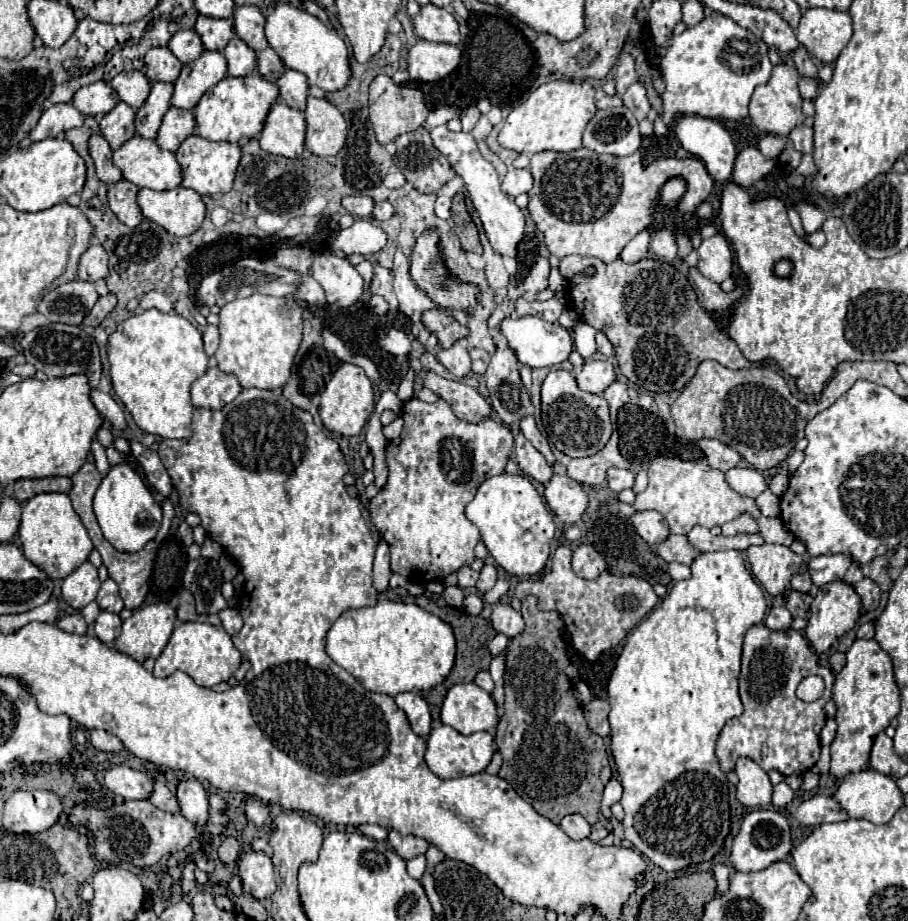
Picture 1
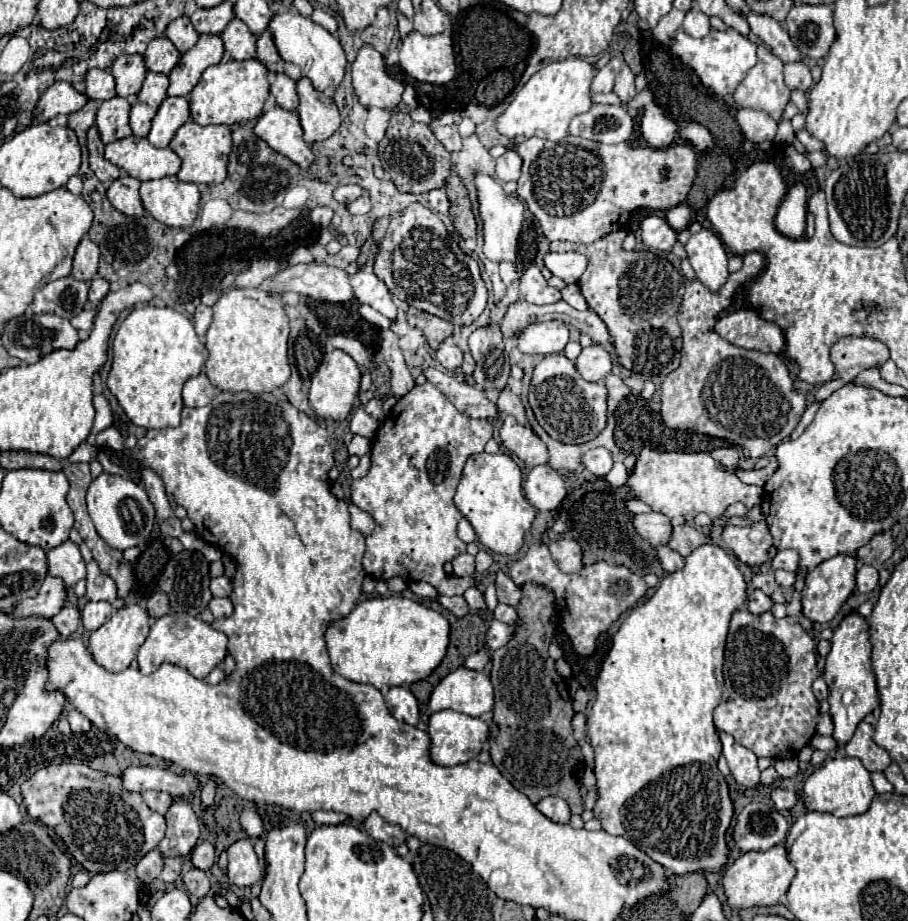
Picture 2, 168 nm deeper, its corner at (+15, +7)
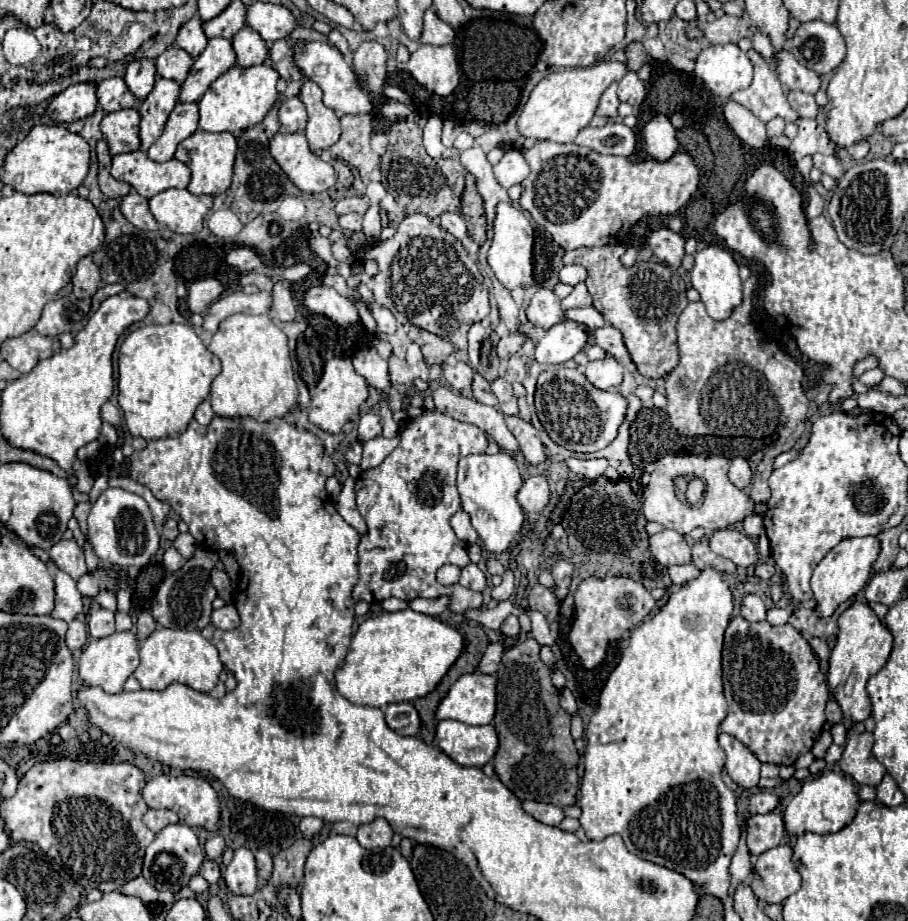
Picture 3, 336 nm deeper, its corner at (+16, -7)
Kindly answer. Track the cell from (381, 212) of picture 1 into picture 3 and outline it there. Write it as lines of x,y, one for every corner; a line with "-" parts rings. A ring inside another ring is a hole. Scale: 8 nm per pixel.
344,214
344,216
340,216
340,226
344,230
360,232
362,230
362,216
360,214

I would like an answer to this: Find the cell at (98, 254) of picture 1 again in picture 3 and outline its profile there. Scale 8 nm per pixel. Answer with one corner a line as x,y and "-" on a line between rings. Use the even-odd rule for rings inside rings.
84,256
78,262
76,274
72,276
72,284
74,284
74,296
92,298
96,294
98,284
100,284
100,270
94,264
92,256

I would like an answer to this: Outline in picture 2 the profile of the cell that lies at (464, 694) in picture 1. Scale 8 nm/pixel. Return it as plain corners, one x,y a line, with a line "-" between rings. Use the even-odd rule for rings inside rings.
465,666
447,674
433,690
429,710
439,712
451,708
469,716
481,716
493,708
493,684
487,672
469,670

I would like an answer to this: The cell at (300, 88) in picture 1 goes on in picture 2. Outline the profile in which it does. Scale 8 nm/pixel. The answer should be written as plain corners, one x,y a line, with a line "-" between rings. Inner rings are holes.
277,74
277,80
271,84
271,94
275,96
277,104
285,110
295,110
299,106
299,96
297,96
297,82
291,80
285,74

